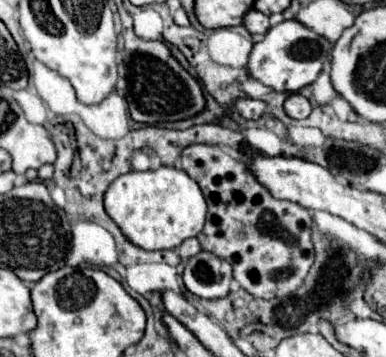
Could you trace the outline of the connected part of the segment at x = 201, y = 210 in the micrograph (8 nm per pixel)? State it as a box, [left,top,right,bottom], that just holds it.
[104,167,206,249]

